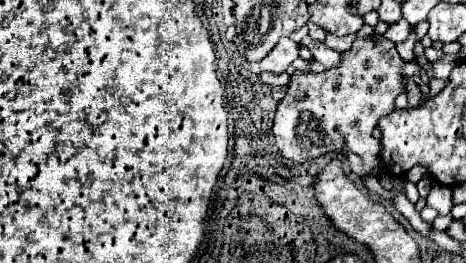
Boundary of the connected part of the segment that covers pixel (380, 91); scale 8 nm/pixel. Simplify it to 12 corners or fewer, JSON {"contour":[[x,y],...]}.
{"contour":[[384,36],[340,66],[294,72],[274,136],[290,162],[334,150],[374,174],[378,120],[402,94],[404,60]]}

